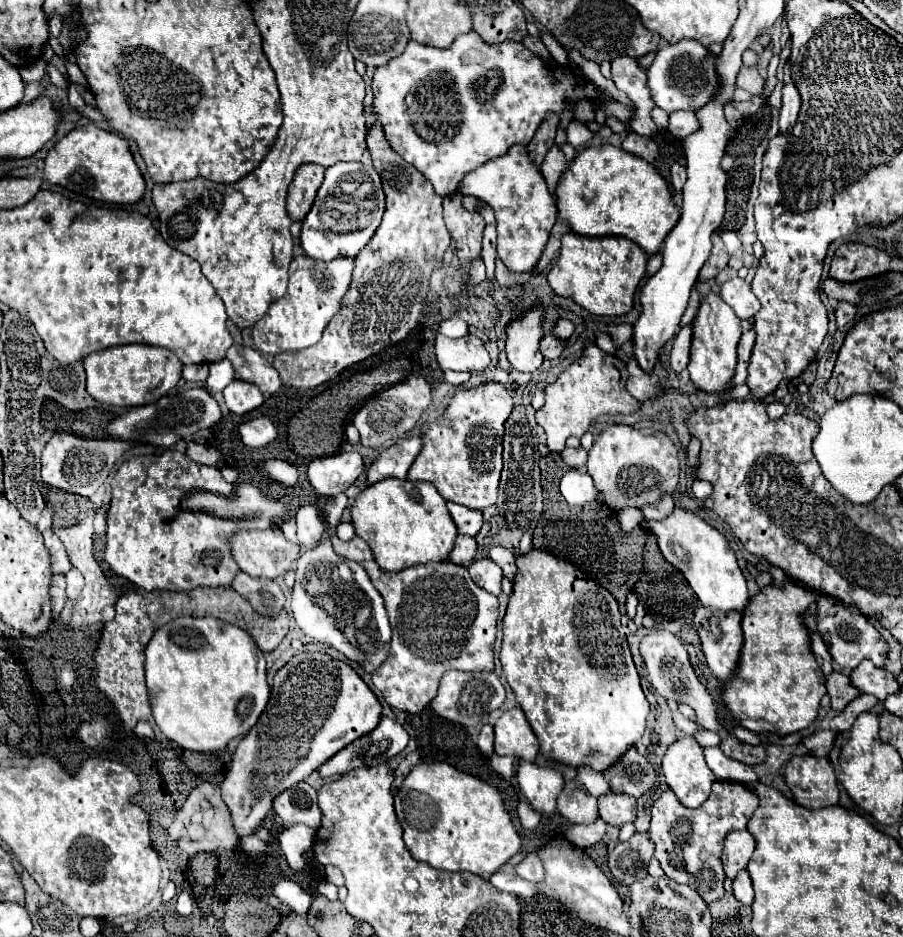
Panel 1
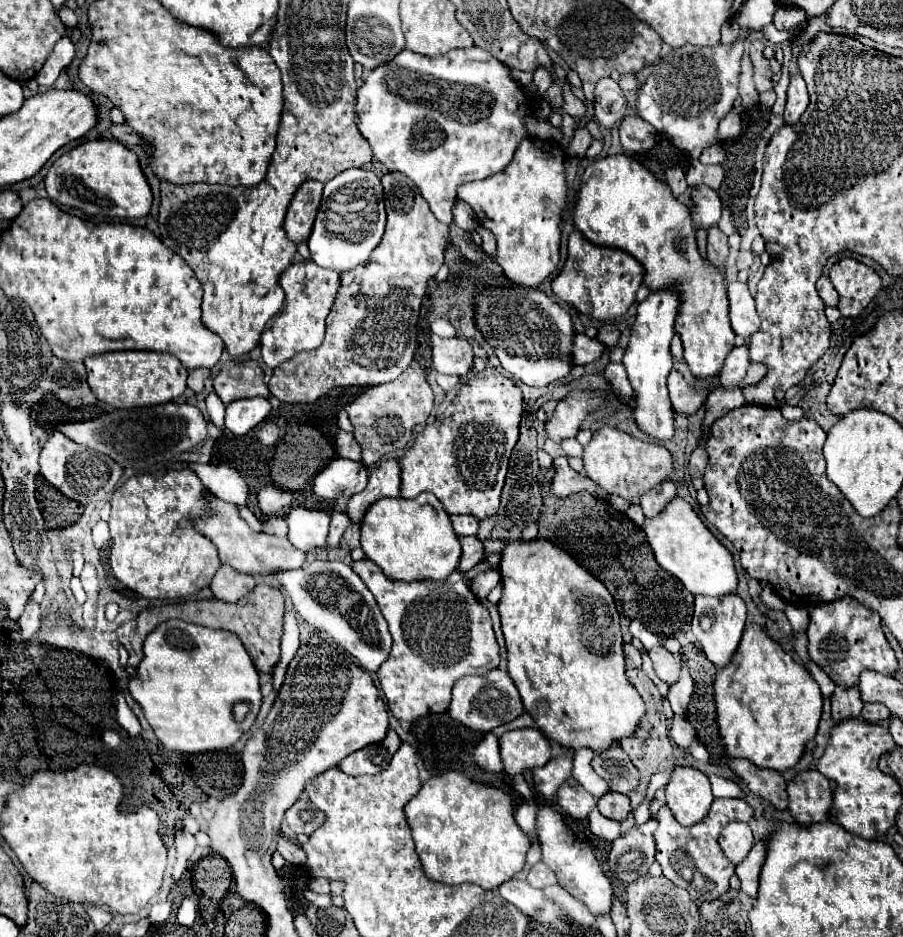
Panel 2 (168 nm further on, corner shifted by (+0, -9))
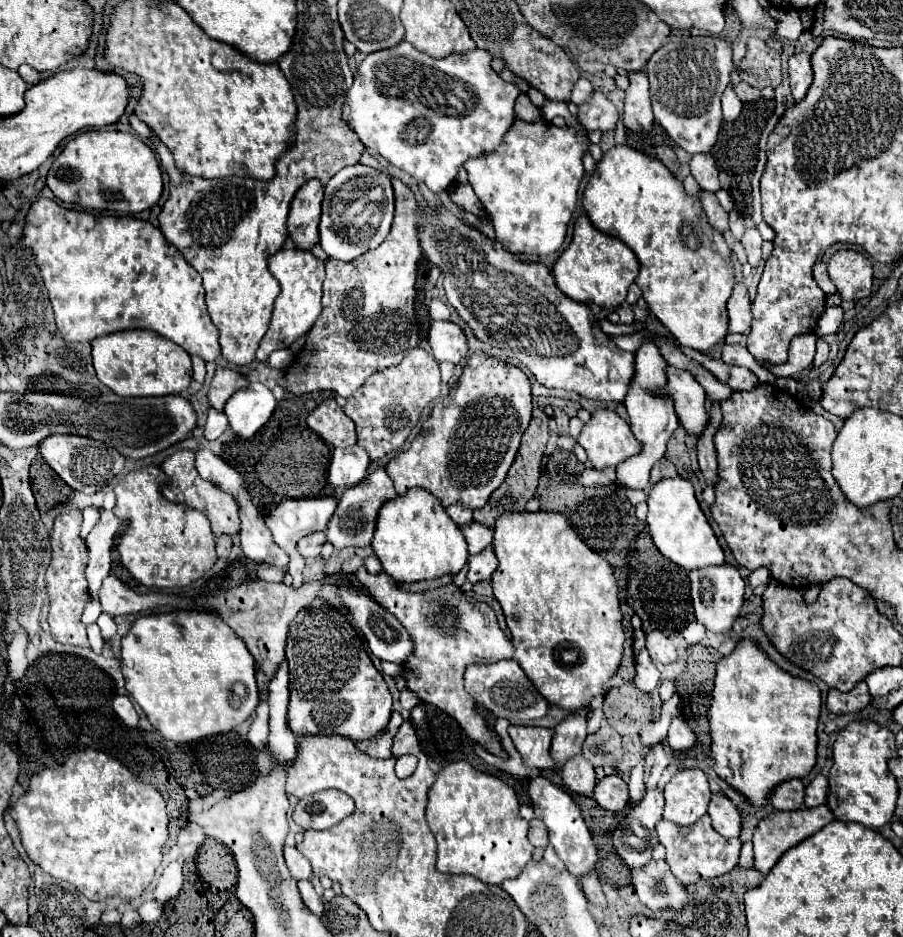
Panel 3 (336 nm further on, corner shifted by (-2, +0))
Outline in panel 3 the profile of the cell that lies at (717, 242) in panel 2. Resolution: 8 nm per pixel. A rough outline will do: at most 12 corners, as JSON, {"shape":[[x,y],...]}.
{"shape":[[699,192],[703,210],[711,226],[719,232],[729,230],[729,216],[717,196]]}

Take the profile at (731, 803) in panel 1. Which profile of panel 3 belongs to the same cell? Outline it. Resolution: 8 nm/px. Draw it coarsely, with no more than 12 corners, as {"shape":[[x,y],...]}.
{"shape":[[709,816],[657,824],[667,864],[685,886],[737,866],[741,840]]}

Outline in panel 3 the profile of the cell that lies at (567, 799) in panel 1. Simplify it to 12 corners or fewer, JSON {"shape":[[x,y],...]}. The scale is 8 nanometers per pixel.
{"shape":[[583,756],[563,766],[561,778],[571,792],[593,796],[597,784]]}

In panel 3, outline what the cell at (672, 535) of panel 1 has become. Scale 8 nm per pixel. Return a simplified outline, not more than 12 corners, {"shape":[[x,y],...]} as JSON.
{"shape":[[691,482],[649,490],[647,526],[685,570],[725,562]]}

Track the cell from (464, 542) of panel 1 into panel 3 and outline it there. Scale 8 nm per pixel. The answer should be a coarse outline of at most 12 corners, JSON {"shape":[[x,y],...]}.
{"shape":[[481,522],[461,526],[469,554],[489,548],[493,532]]}

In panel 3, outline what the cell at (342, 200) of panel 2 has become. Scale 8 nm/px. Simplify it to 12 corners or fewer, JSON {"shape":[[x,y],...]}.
{"shape":[[363,164],[325,186],[319,244],[351,262],[393,222],[389,174]]}

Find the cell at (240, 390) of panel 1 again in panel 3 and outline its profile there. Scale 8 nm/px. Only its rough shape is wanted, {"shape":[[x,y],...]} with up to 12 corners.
{"shape":[[255,382],[225,404],[229,426],[253,438],[277,400]]}

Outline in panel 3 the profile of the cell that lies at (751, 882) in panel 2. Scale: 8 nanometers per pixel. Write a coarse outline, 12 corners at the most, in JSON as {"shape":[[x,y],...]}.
{"shape":[[823,806],[771,812],[753,836],[767,874],[793,846],[833,820]]}

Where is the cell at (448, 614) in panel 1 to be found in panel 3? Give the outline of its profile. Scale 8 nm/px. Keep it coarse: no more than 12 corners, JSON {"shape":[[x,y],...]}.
{"shape":[[355,576],[413,638],[407,688],[469,740],[507,752],[463,688],[469,664],[513,658],[493,608],[451,584],[403,592]]}

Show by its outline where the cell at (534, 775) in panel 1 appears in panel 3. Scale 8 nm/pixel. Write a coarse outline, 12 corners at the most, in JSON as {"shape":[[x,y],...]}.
{"shape":[[565,716],[555,726],[551,756],[565,764],[581,754],[585,716]]}

